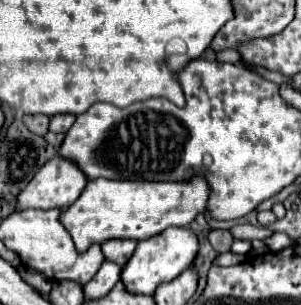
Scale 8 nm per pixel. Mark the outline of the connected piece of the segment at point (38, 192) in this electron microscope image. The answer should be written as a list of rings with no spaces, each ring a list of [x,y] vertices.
[[[57,155],[19,193],[17,209],[65,209],[81,195],[87,181],[73,159]]]

